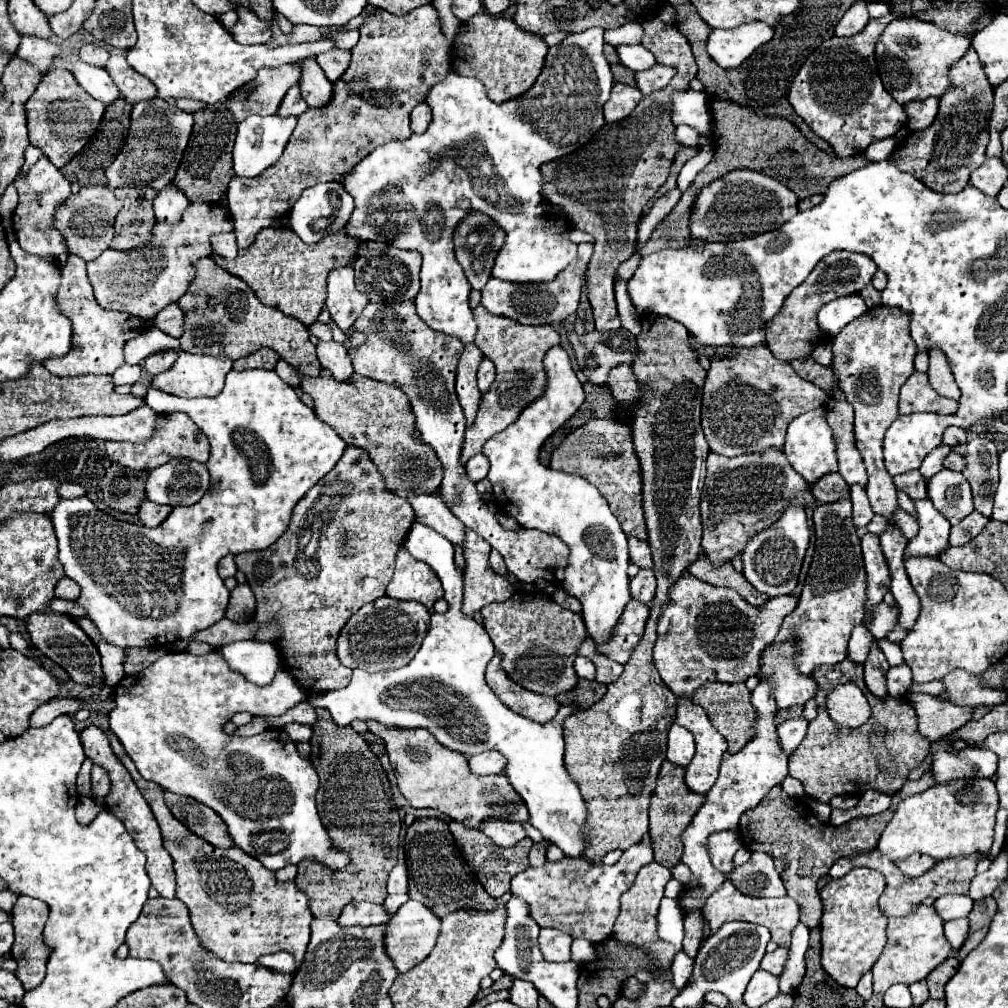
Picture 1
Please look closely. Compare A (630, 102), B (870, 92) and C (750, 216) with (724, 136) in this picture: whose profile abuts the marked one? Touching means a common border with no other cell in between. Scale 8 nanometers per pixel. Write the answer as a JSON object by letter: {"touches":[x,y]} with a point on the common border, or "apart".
{"A":"apart","B":{"touches":[850,156]},"C":{"touches":[751,170]}}

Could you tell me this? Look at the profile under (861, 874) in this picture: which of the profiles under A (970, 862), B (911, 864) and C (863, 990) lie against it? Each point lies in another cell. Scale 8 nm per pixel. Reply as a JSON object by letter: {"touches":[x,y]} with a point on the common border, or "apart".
{"A":{"touches":[883,889]},"B":"apart","C":{"touches":[860,978]}}

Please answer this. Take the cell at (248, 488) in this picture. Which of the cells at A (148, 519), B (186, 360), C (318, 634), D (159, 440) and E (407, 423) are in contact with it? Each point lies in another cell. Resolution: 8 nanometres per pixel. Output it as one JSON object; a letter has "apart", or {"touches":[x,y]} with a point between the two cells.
{"A":{"touches":[160,524]},"B":{"touches":[192,397]},"C":{"touches":[293,509]},"D":{"touches":[195,424]},"E":{"touches":[330,426]}}

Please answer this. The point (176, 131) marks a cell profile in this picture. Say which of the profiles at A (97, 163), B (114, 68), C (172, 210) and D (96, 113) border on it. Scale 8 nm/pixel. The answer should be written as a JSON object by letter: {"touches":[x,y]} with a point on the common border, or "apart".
{"A":{"touches":[122,148]},"B":{"touches":[144,100]},"C":{"touches":[165,186]},"D":"apart"}

